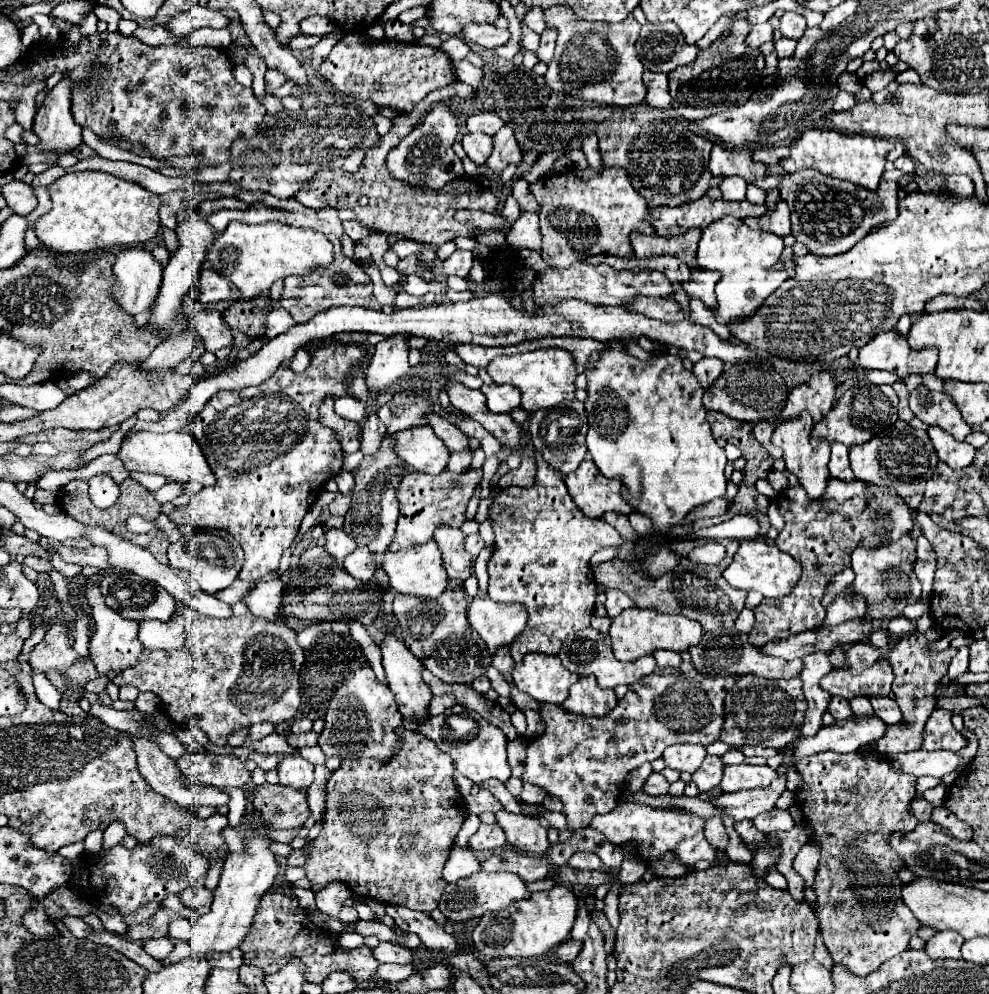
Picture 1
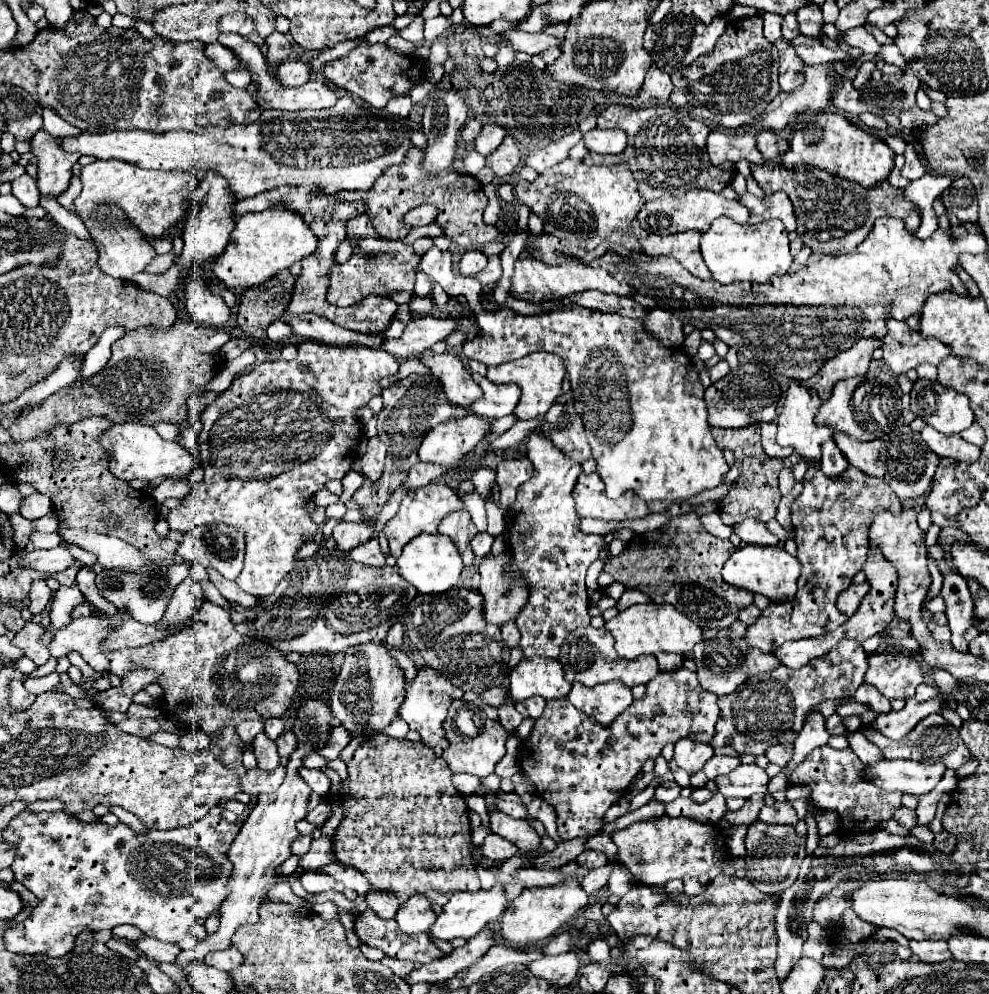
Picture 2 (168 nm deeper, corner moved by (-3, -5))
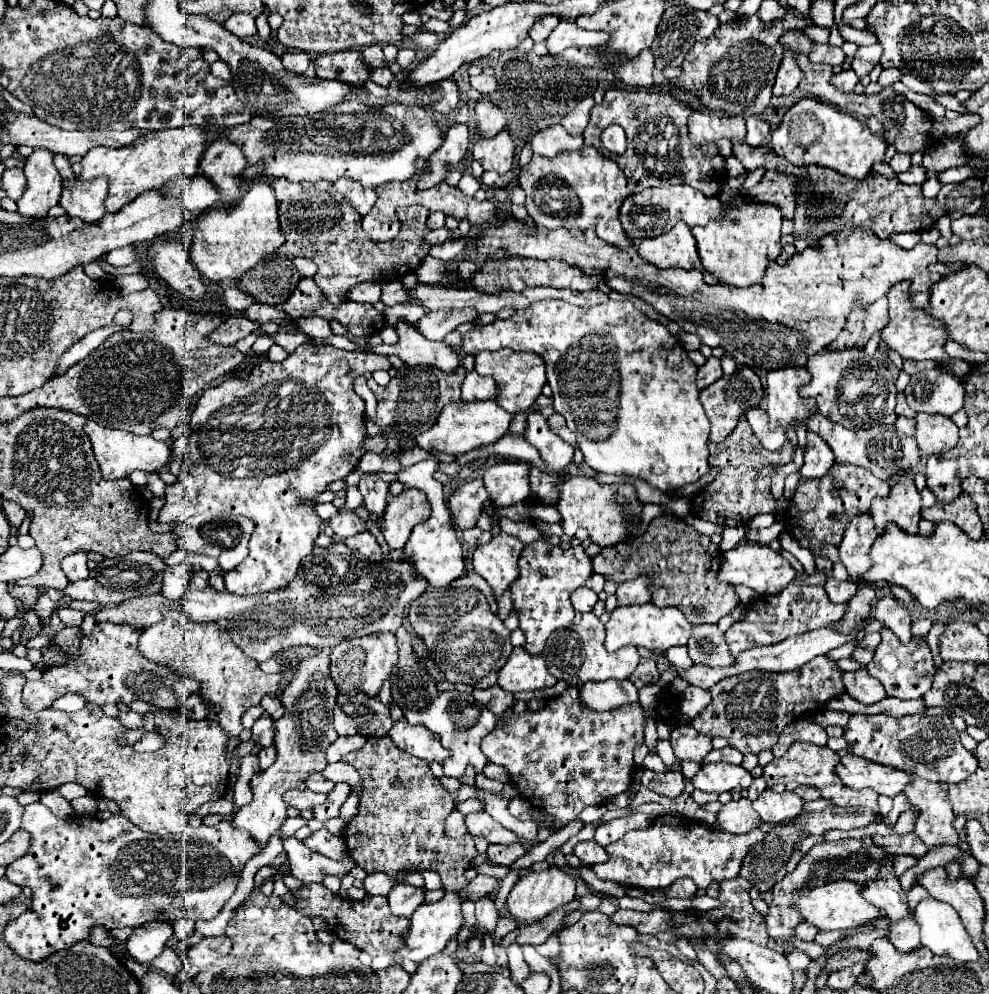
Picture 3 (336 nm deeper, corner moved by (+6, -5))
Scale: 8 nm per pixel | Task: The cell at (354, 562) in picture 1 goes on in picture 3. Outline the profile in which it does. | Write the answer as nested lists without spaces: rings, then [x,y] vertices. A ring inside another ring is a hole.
[[[362,531],[362,533],[354,535],[354,537],[348,537],[346,539],[346,545],[350,549],[354,549],[354,551],[360,551],[364,557],[368,557],[372,561],[380,561],[382,559],[380,545],[378,545],[378,541],[376,541],[376,537],[372,533]]]

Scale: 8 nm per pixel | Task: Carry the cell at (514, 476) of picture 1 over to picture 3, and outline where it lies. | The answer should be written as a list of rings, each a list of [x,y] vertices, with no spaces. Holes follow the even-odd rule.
[[[496,463],[484,471],[484,485],[494,497],[496,507],[520,503],[530,497],[530,465],[518,463]]]

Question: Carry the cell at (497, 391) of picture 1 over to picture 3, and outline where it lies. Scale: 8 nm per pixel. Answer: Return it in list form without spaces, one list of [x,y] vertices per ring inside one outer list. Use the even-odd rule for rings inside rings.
[[[468,371],[462,381],[462,401],[486,401],[494,399],[496,385],[492,377],[478,375],[476,371]]]

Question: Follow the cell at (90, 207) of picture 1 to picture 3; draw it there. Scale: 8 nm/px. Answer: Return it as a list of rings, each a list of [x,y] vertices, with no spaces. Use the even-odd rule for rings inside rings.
[[[176,127],[162,131],[148,131],[138,141],[126,147],[96,147],[82,157],[80,177],[84,180],[106,177],[109,183],[106,209],[108,213],[120,211],[124,205],[134,201],[140,193],[148,189],[160,189],[172,177],[194,177],[198,175],[198,165],[202,153],[206,151],[206,129],[200,127]]]

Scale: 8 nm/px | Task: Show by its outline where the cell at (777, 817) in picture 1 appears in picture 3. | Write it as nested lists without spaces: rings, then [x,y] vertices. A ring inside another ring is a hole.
[[[764,791],[756,801],[754,809],[766,823],[778,823],[782,819],[796,819],[804,801],[792,793],[774,793],[774,791]]]

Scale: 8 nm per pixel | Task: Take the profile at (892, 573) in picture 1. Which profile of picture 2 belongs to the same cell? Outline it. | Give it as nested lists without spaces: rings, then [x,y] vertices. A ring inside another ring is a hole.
[[[903,509],[899,515],[877,513],[869,533],[869,549],[877,549],[897,569],[899,579],[897,579],[897,591],[895,591],[895,609],[903,607],[903,613],[899,611],[899,617],[921,623],[923,621],[921,609],[923,609],[925,593],[931,585],[931,579],[927,573],[927,559],[925,559],[925,533],[917,525],[915,511]]]

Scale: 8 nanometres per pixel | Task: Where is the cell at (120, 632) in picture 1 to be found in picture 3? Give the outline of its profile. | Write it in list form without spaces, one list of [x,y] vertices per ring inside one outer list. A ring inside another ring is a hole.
[[[80,551],[80,553],[74,553],[74,555],[68,555],[62,559],[62,571],[66,573],[66,577],[70,581],[74,579],[86,579],[88,577],[88,567],[86,567],[86,553]]]

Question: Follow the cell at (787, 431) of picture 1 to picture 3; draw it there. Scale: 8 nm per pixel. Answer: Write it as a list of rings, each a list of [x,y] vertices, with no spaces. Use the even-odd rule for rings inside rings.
[[[782,367],[766,375],[766,411],[772,429],[780,425],[794,425],[798,419],[804,423],[812,415],[814,399],[800,397],[798,387],[808,383],[810,375],[804,367]]]

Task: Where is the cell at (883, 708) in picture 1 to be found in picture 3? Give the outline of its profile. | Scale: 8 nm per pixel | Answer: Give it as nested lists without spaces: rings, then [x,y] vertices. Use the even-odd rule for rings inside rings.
[[[860,667],[858,671],[848,671],[848,673],[842,673],[842,683],[844,683],[844,689],[846,693],[864,703],[864,705],[872,705],[872,703],[878,703],[886,697],[886,691],[882,687],[882,683],[874,677],[868,675],[866,667]]]

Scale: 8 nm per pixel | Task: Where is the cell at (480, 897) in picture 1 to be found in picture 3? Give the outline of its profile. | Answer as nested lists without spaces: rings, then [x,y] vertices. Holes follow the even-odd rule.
[[[446,891],[446,895],[436,903],[430,903],[430,905],[422,903],[410,917],[410,927],[402,935],[402,947],[398,947],[396,953],[394,953],[396,959],[410,959],[410,961],[420,963],[420,961],[428,959],[430,955],[440,953],[448,945],[448,941],[454,935],[458,935],[458,931],[462,927],[460,905],[462,905],[460,897],[456,893],[452,893],[452,891]]]

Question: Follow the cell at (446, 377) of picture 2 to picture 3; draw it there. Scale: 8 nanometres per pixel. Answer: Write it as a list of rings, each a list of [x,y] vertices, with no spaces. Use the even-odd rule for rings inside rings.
[[[398,321],[396,323],[396,333],[400,337],[398,345],[371,345],[365,337],[356,337],[351,333],[346,336],[356,343],[359,348],[372,351],[376,354],[390,356],[398,355],[406,365],[434,365],[442,371],[454,373],[454,369],[460,365],[460,359],[452,347],[448,347],[442,341],[428,341],[412,323],[408,321]]]

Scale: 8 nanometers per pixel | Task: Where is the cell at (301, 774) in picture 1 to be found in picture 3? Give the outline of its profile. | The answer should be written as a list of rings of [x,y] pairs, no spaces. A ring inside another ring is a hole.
[[[320,773],[310,775],[310,777],[306,779],[306,785],[308,785],[310,791],[316,791],[316,793],[330,793],[332,787],[334,787],[334,783],[328,781],[328,779],[326,779],[324,775],[320,775]]]

